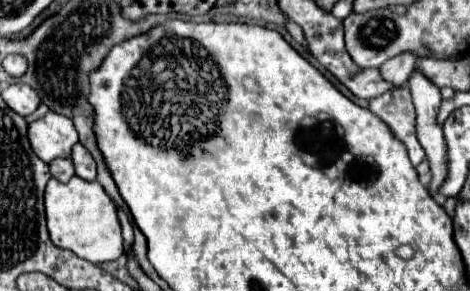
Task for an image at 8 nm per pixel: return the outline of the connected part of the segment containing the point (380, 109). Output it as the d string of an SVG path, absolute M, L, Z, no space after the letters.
M393 88L387 94L369 100L369 110L395 132L395 136L407 146L411 164L419 166L425 158L425 152L415 134L415 108L409 88Z

